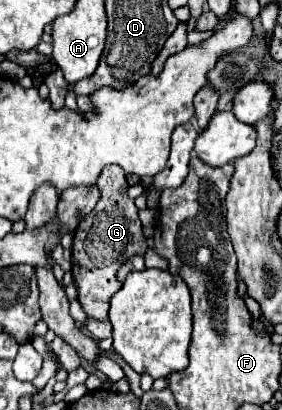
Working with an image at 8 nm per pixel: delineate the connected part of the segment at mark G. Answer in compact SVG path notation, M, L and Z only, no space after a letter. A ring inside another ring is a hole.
M109 165L99 175L97 187L101 191L99 203L89 213L91 225L85 221L75 231L73 239L73 279L79 289L79 303L91 319L109 319L109 299L121 287L117 279L117 269L133 255L143 255L147 243L141 231L141 221L137 217L137 207L127 195L127 179L123 169Z

